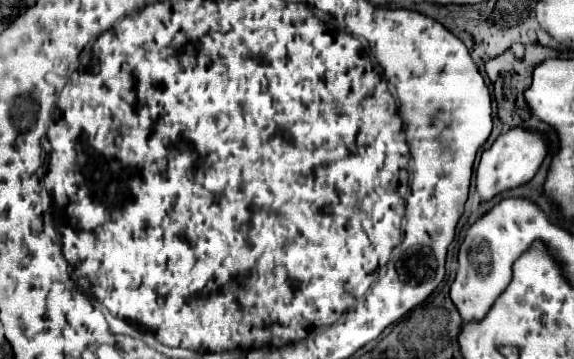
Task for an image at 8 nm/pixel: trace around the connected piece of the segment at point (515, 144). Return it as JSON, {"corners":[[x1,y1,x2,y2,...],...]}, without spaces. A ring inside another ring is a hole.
{"corners":[[511,129,505,135,499,135,497,141,487,149,481,157,481,163,477,167,477,191,481,201,491,201,495,195,525,185,533,179,535,171,541,167,543,159,547,155,547,139,535,131,525,129]]}

